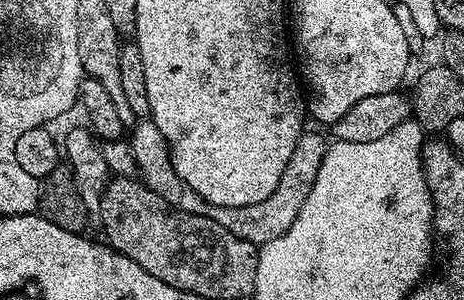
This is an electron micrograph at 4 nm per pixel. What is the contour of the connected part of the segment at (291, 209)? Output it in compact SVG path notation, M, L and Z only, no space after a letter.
M149 119L136 120L130 133L129 144L133 159L137 159L138 180L157 191L157 195L161 195L165 203L189 215L205 215L213 219L213 223L221 223L225 231L233 231L233 235L256 247L277 239L277 235L285 235L285 231L293 227L293 219L297 219L297 211L301 211L303 200L317 179L317 171L321 171L321 163L329 144L328 138L323 138L321 134L304 131L297 139L297 147L293 147L293 155L289 155L289 163L285 163L285 171L281 171L281 179L277 179L277 188L273 190L273 195L269 195L269 199L261 203L249 203L249 207L217 207L201 199L201 195L197 195L197 191L193 191L193 187L189 187L189 183L185 183L181 175L177 175L171 165L167 140L161 135L161 131L157 131L154 123Z

